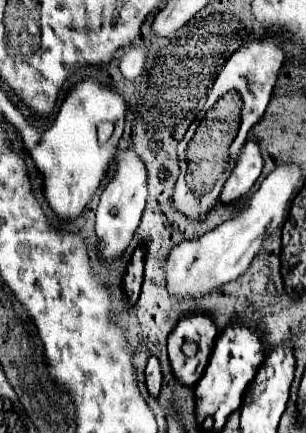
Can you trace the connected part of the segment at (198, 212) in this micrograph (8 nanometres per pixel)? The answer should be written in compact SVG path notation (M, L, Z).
M214 186L212 194L206 194L204 198L196 198L194 194L180 194L180 190L174 190L170 196L172 208L176 208L188 220L204 220L216 206L220 190L222 186Z

